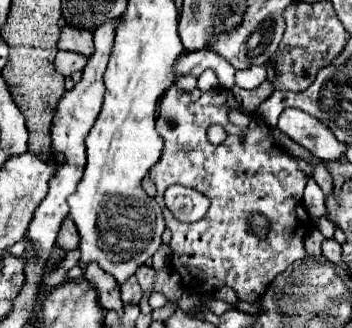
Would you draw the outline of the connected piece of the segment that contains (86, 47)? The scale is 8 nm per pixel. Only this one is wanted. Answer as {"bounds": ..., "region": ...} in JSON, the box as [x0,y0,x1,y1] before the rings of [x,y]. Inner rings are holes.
{"bounds":[58,25,94,55],"region":[[[64,25],[60,29],[60,39],[58,39],[58,49],[72,49],[84,55],[92,55],[94,51],[94,41],[92,41],[92,31],[88,29],[72,29],[72,25]]]}

